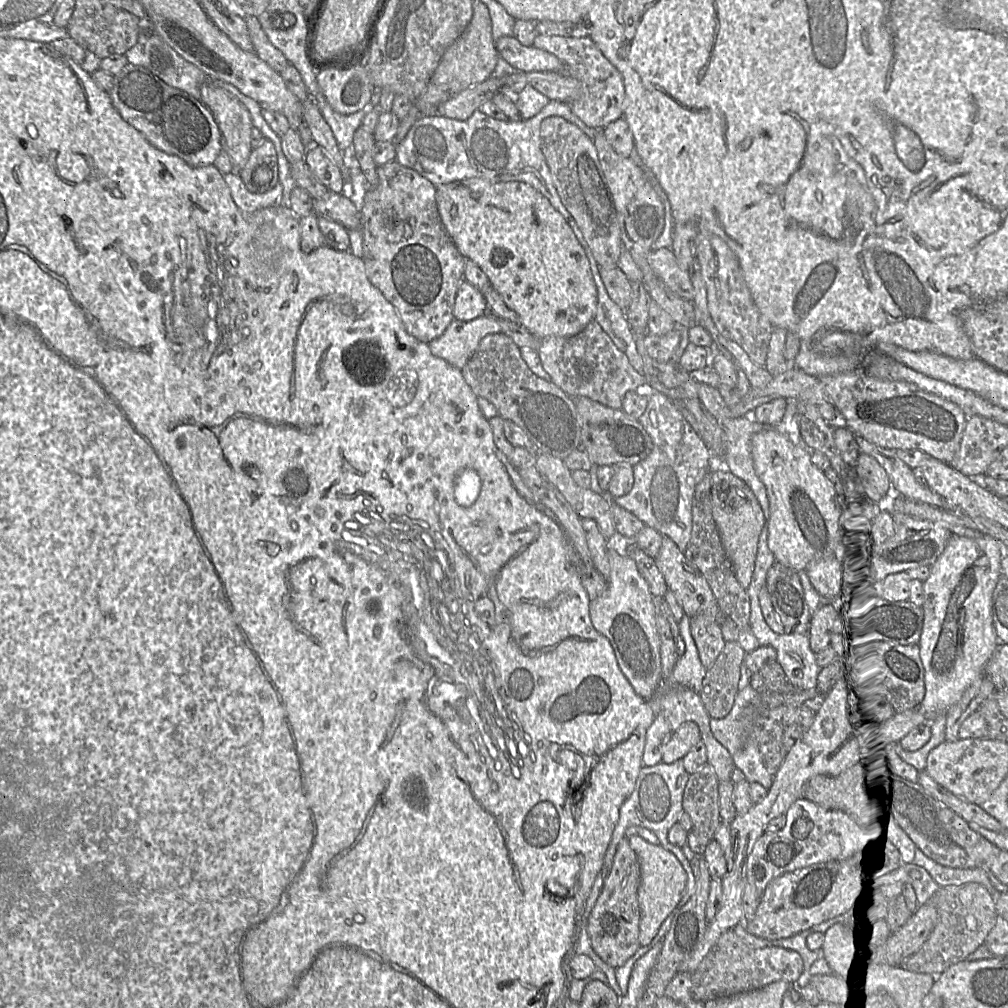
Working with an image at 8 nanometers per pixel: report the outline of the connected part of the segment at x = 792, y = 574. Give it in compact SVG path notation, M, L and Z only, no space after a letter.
M776 561L767 571L765 585L773 608L785 627L784 634L808 635L812 615L798 572Z

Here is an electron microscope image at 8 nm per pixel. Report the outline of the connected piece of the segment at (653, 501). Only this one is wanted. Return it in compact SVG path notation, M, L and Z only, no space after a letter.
M653 391L649 395L646 395L648 397L647 407L642 414L642 416L639 418L639 422L644 428L644 430L647 432L649 437L652 440L653 448L650 452L650 454L639 463L635 464L633 468L633 475L634 475L634 482L631 490L623 496L619 496L616 498L610 498L612 502L619 505L620 507L626 509L627 511L634 514L639 520L641 520L644 525L647 525L649 527L654 528L656 531L658 531L662 536L667 536L670 539L672 539L676 545L679 547L680 551L684 553L690 537L691 537L691 530L692 530L692 498L695 491L696 485L700 482L700 480L703 478L703 476L708 471L708 464L709 464L709 458L710 458L710 452L706 445L704 444L703 440L699 437L699 435L693 430L693 428L689 425L689 423L685 420L681 412L679 411L678 407L675 405L674 401L672 401L670 398L668 398L666 395Z

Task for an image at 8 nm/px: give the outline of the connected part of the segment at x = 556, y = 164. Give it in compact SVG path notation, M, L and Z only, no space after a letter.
M549 116L540 124L540 147L557 193L576 221L598 266L617 265L622 251L621 231L594 141L575 124L559 116Z

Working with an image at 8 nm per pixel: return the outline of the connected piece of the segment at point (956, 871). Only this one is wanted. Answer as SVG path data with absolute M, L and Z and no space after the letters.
M916 850L914 865L924 868L940 888L966 883L978 883L994 891L987 872L981 868L951 868L943 866L928 858L922 851Z

